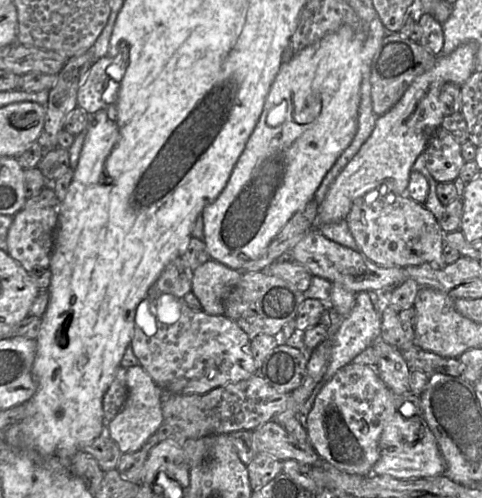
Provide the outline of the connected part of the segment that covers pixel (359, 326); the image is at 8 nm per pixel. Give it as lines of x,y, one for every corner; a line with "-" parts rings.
369,293
356,294
351,313
344,317
337,332
330,339
330,360
321,382
328,382
343,366
372,346
381,336
381,316
374,308

